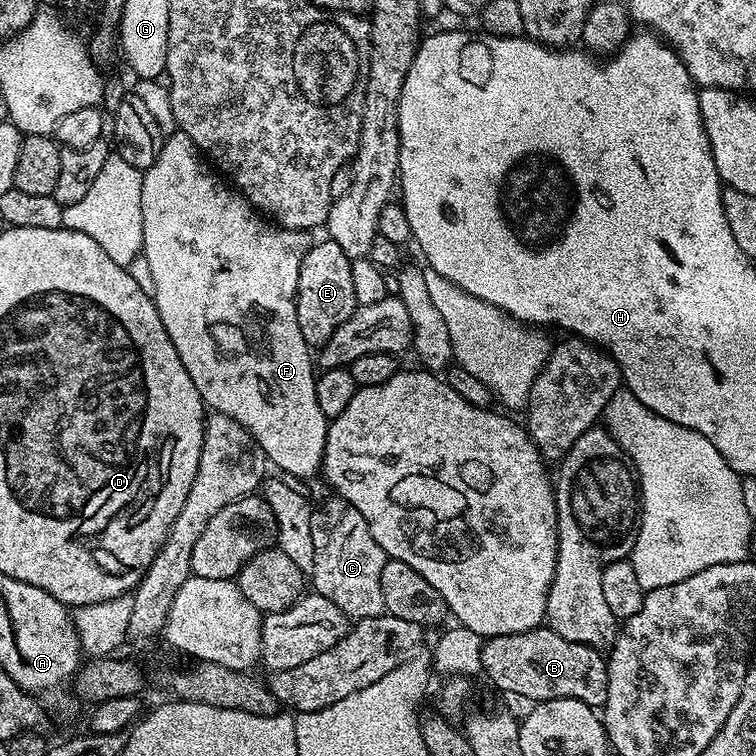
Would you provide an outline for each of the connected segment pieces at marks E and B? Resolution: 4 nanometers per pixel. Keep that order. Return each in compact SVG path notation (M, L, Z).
M327 238L321 240L321 244L320 241L313 243L306 258L302 258L296 287L298 326L309 346L325 344L330 334L334 334L334 330L338 330L338 326L342 326L358 306L354 298L354 282L350 278L352 261L338 242Z
M541 626L518 634L489 636L480 646L480 672L488 675L488 680L500 692L521 696L528 702L574 698L586 702L586 706L603 709L608 693L608 662L605 653L598 648L582 646L582 642L566 642L562 634L553 628Z

